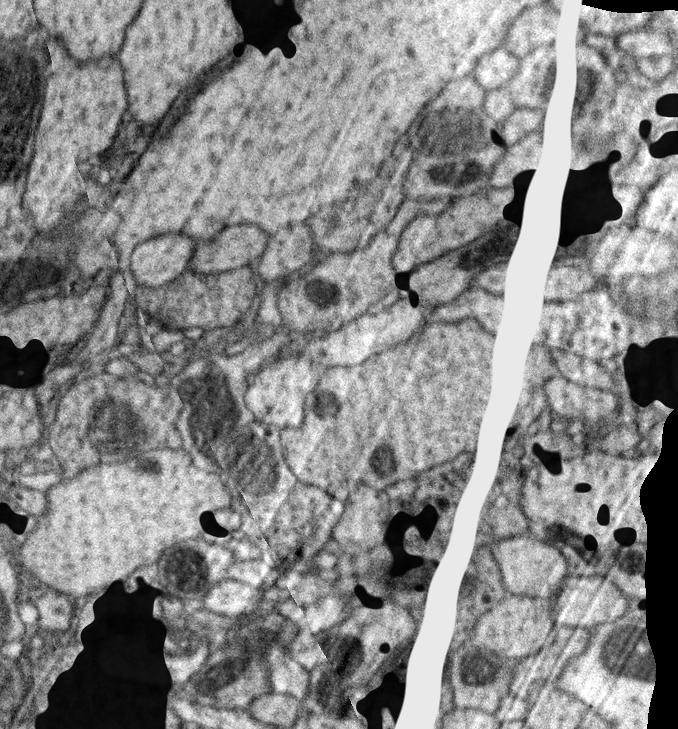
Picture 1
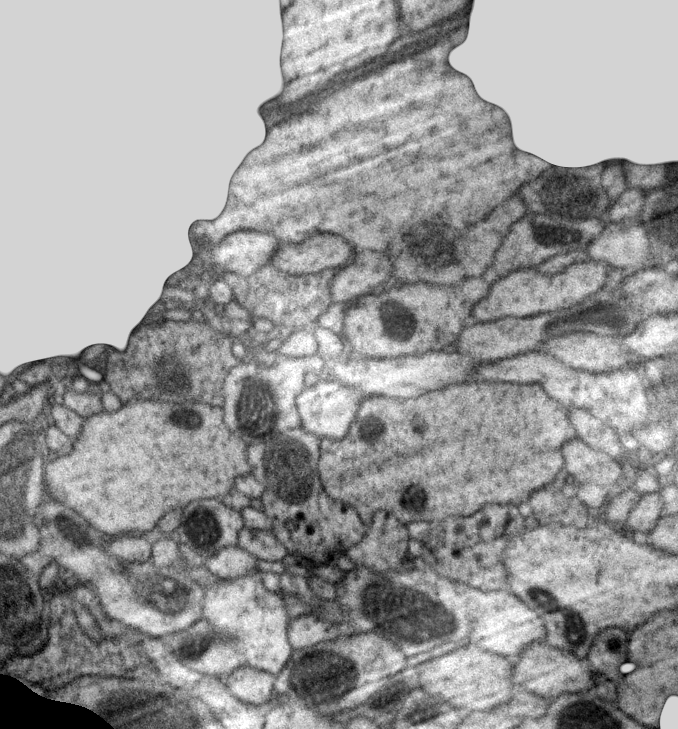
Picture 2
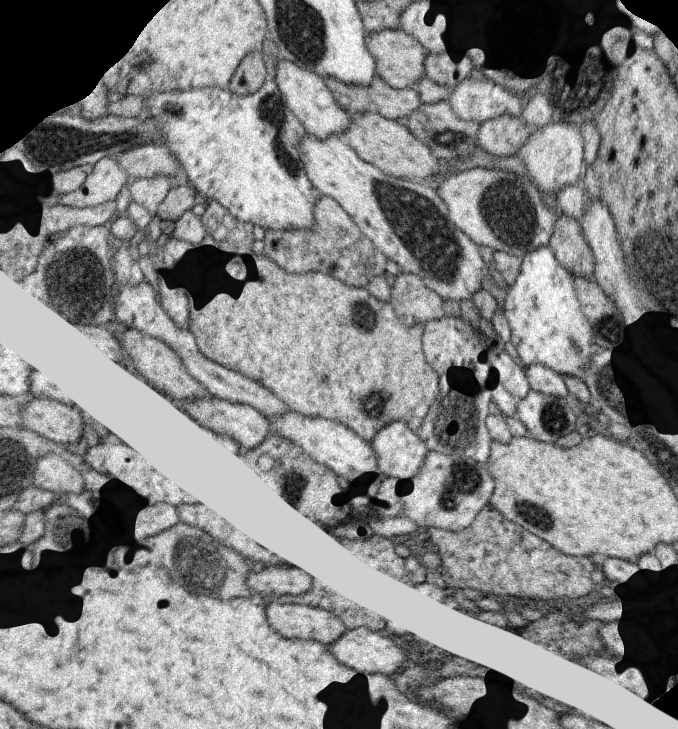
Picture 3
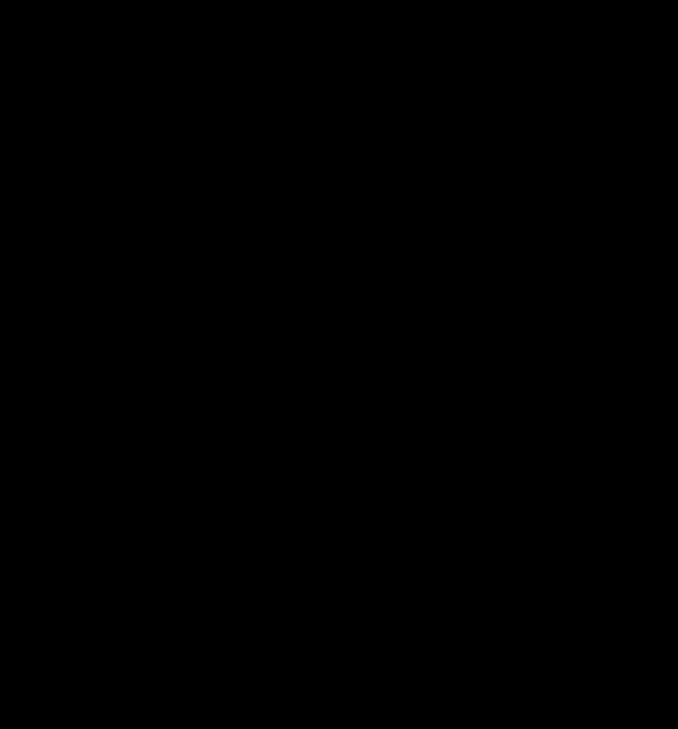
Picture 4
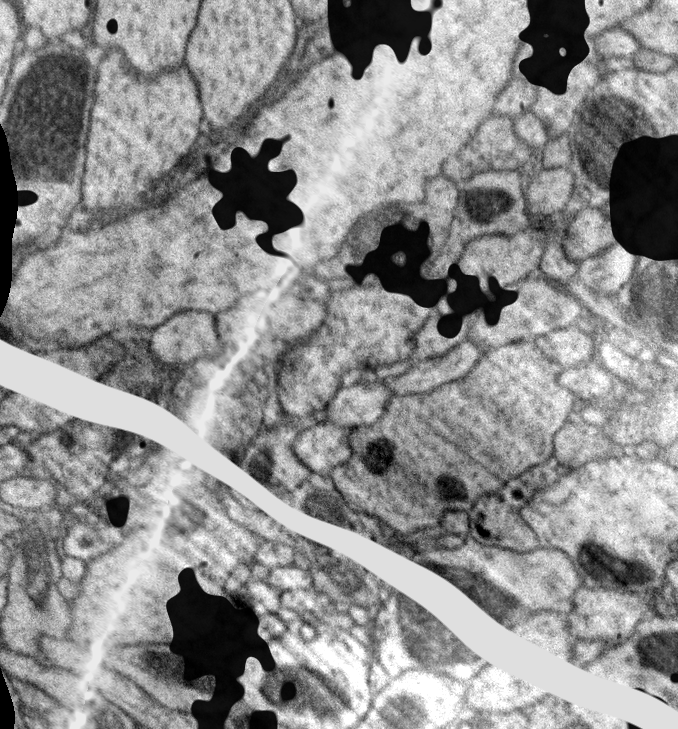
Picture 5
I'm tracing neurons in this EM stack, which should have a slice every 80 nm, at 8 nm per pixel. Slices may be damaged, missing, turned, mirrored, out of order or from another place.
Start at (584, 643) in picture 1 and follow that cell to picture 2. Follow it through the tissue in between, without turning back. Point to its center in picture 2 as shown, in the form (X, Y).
(496, 724)

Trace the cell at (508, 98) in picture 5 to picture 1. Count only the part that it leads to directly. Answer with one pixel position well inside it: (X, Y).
(495, 71)

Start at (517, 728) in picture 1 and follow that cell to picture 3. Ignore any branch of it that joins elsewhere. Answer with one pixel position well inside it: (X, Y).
(448, 68)

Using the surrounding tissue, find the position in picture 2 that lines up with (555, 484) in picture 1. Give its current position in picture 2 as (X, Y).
(562, 553)

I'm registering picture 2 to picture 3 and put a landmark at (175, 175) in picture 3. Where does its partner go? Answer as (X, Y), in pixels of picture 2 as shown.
(631, 529)

